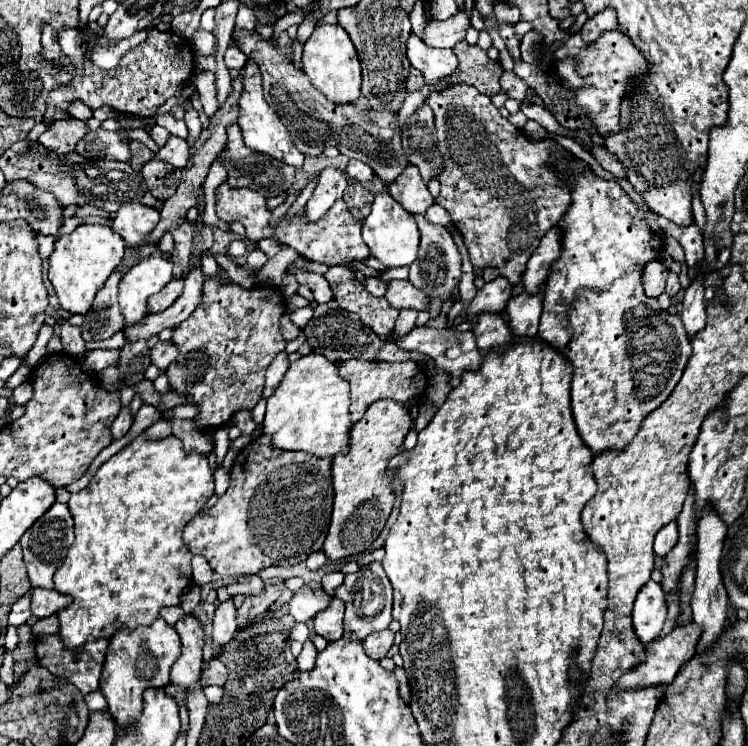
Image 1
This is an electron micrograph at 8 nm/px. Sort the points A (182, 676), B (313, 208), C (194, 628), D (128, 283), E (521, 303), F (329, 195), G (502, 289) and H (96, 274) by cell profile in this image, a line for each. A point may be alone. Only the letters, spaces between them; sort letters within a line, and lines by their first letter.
A C
B F
D
E
G
H

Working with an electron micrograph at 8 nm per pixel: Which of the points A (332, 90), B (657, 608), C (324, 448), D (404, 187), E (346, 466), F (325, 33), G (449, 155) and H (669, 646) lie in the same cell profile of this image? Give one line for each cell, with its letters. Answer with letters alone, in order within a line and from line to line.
A F
B
C
D
E
G
H

